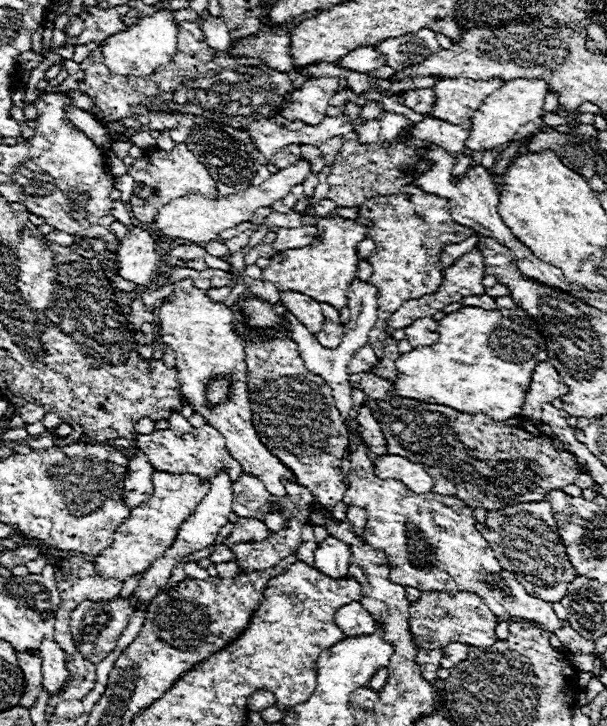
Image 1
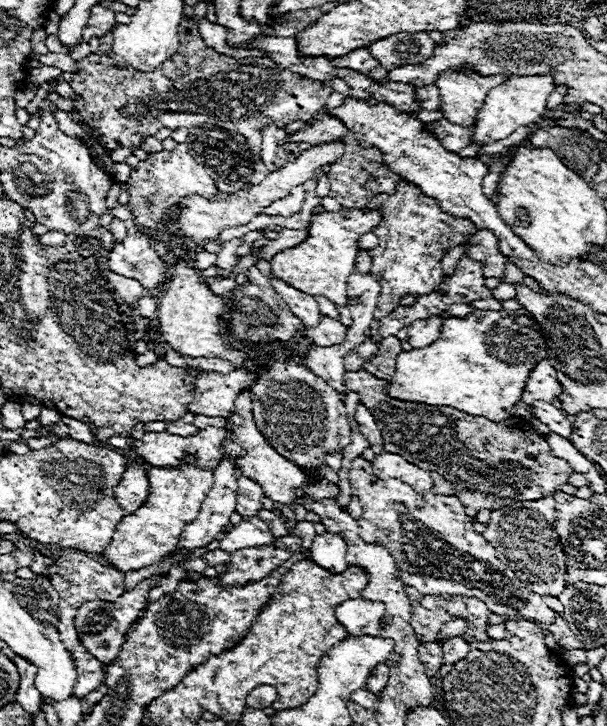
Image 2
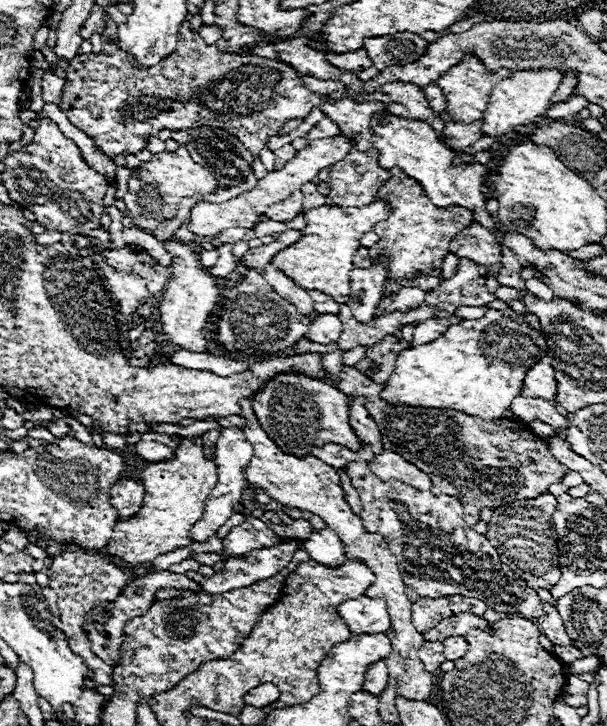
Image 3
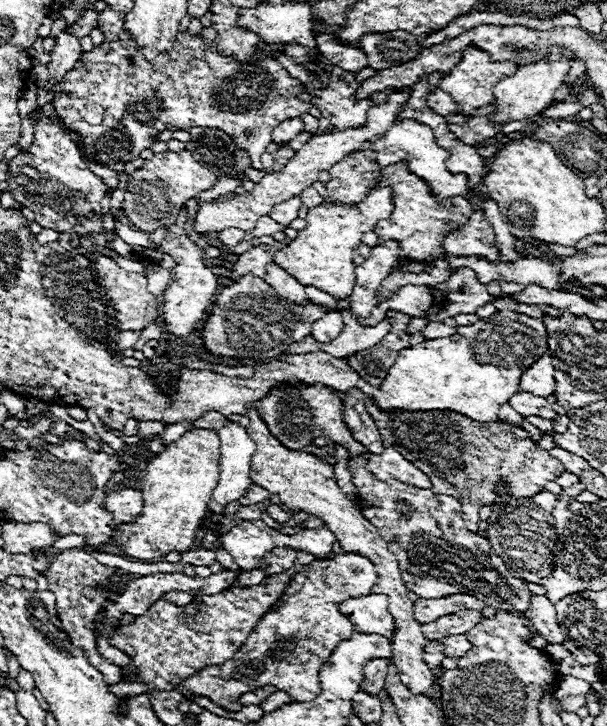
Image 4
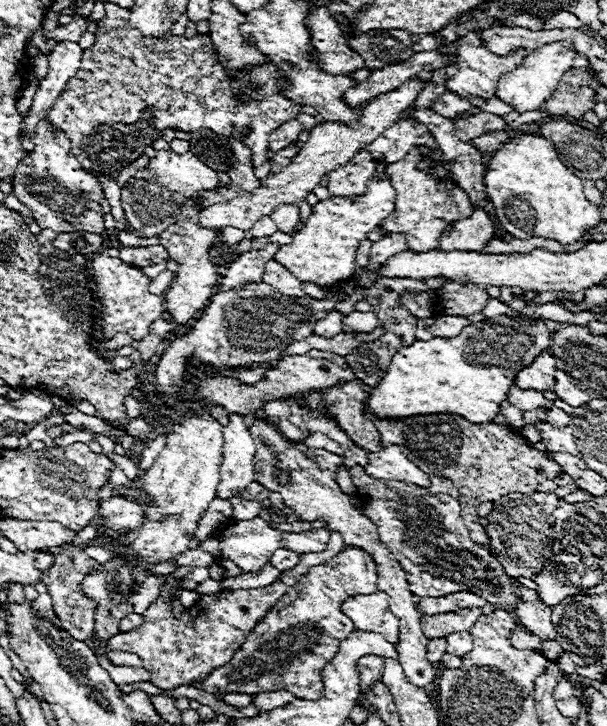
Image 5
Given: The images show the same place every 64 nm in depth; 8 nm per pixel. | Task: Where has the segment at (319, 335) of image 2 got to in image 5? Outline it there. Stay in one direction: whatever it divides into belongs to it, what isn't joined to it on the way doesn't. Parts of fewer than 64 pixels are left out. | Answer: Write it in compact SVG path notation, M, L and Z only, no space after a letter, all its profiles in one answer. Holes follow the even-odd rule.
M330 312L326 318L318 320L318 324L314 324L314 334L322 336L322 338L330 338L342 332L342 314L340 312Z

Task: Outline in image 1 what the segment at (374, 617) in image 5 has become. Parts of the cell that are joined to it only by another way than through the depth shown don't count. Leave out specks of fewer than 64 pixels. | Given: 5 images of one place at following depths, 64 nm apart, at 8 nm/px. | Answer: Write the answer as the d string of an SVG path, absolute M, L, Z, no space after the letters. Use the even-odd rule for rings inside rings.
M352 602L352 604L342 606L336 612L334 622L338 624L338 628L342 628L344 636L362 636L362 634L374 632L374 618L370 612L366 612L362 608L360 602Z

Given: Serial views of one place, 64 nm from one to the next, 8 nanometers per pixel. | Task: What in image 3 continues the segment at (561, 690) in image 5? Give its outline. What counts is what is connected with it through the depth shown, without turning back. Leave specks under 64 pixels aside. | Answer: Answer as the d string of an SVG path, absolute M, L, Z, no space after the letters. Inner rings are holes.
M568 674L568 676L566 676L564 694L586 694L586 692L588 692L588 688L590 688L590 684L588 684L588 682L584 682L584 680L580 680L578 676L572 676L572 674Z

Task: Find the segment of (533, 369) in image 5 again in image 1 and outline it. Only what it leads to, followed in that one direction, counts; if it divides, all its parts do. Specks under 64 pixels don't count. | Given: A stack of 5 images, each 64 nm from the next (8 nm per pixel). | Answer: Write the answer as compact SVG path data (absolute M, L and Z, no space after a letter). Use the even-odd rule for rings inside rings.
M540 362L532 374L532 382L528 386L522 416L534 422L540 422L542 404L552 402L554 398L560 398L564 394L568 394L568 386L564 384L556 368L550 366L548 362Z

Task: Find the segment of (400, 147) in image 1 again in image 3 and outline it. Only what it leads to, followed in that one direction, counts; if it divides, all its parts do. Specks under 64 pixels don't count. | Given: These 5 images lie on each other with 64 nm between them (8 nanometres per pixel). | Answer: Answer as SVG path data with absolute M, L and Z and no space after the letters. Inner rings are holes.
M482 120L470 122L470 124L456 124L456 122L446 122L444 124L444 142L452 150L464 150L466 146L472 146L476 140L482 138ZM350 148L350 152L344 156L344 160L340 160L338 164L330 166L330 198L338 204L338 206L364 206L370 204L372 198L376 196L376 192L390 180L390 172L384 170L378 164L378 154L380 152L358 152L356 148Z

